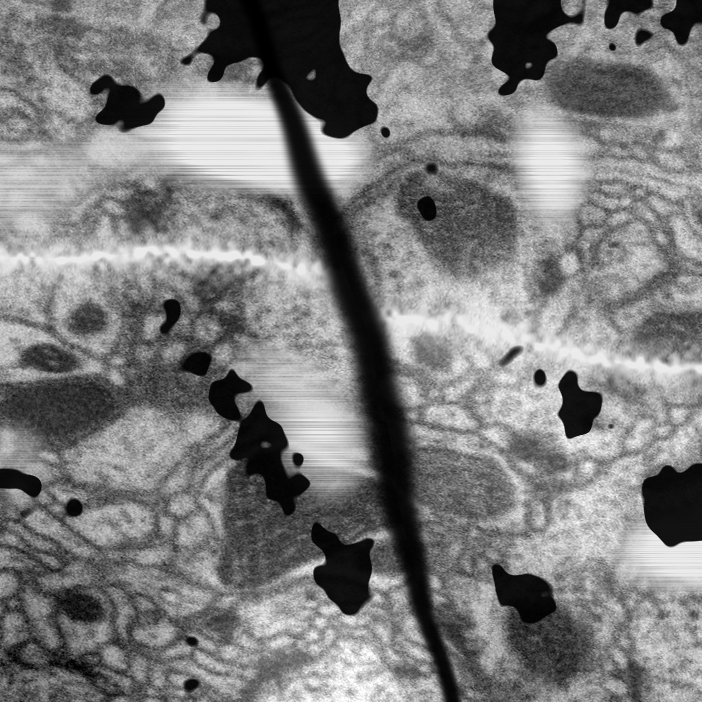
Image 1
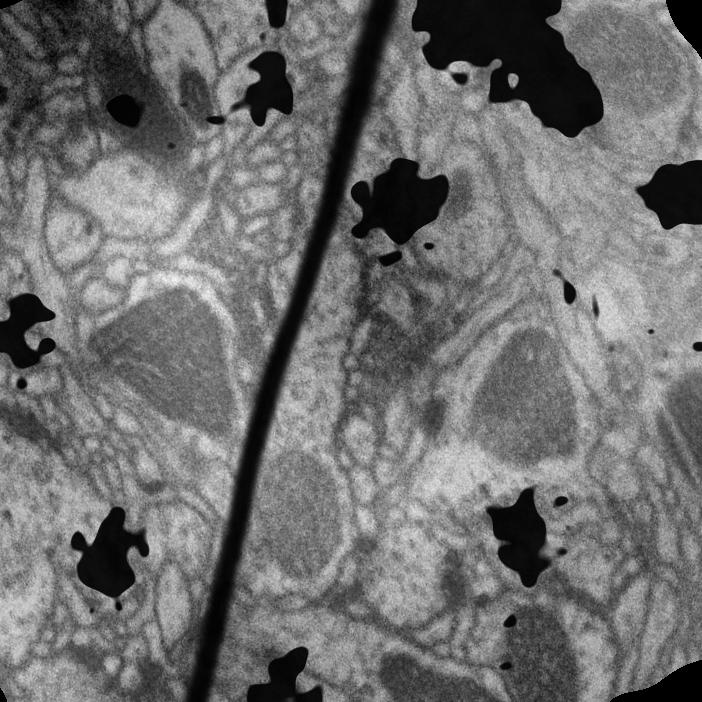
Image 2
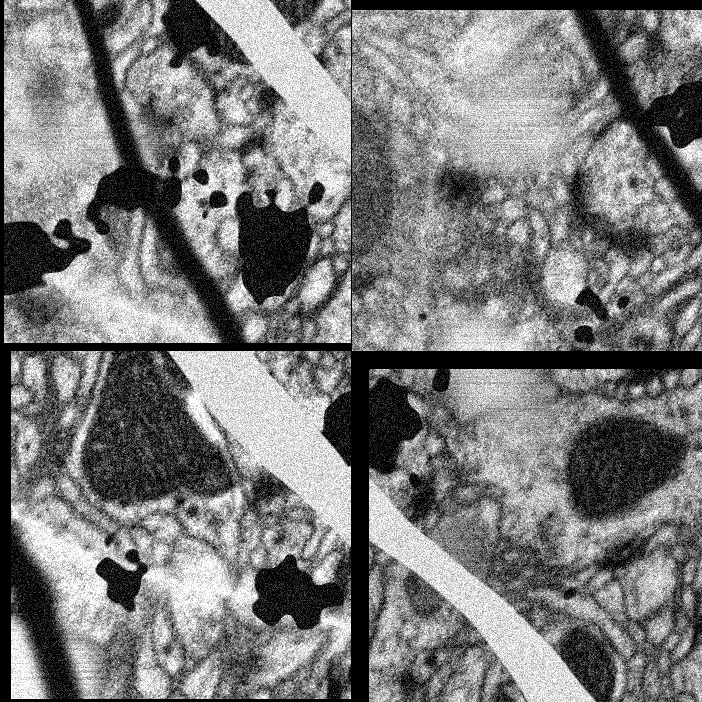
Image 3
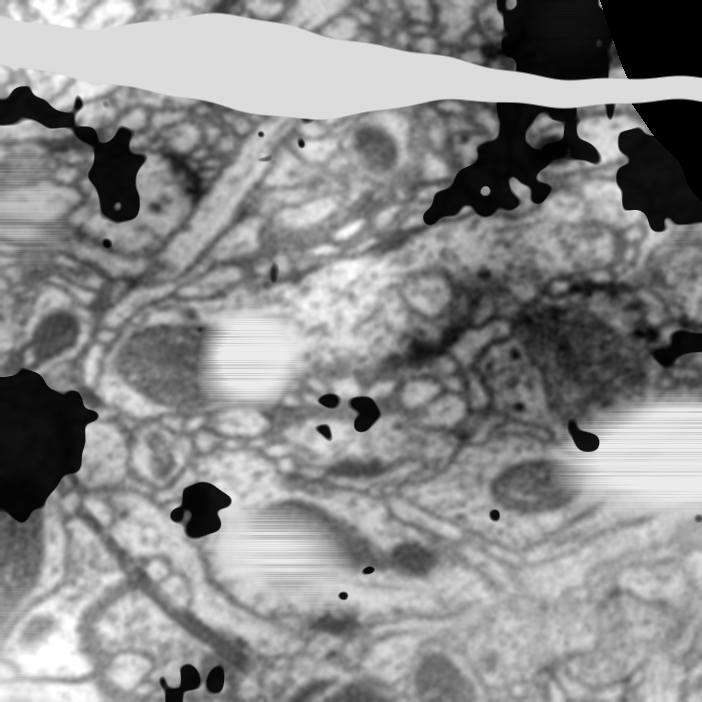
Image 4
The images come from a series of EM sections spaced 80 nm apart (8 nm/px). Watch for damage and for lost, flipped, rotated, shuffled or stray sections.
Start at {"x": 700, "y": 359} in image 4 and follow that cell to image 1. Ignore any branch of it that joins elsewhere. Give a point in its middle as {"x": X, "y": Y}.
{"x": 109, "y": 149}

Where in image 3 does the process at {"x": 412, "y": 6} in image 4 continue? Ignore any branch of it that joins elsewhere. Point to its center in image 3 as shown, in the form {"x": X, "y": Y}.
{"x": 198, "y": 611}

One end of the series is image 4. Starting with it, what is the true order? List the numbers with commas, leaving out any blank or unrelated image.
4, 2, 1, 3

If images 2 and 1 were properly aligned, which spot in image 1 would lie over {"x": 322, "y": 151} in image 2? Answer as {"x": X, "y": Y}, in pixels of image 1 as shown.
{"x": 184, "y": 283}

